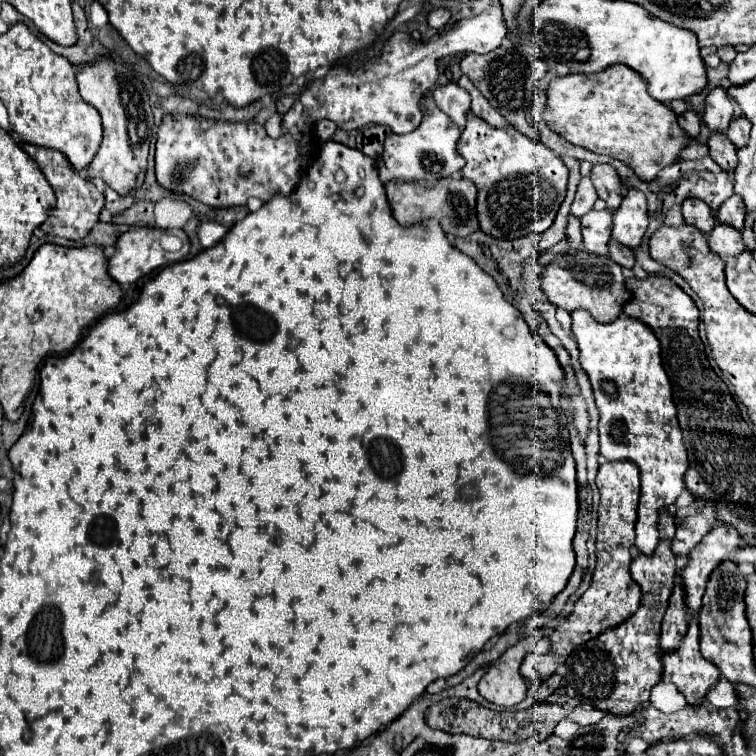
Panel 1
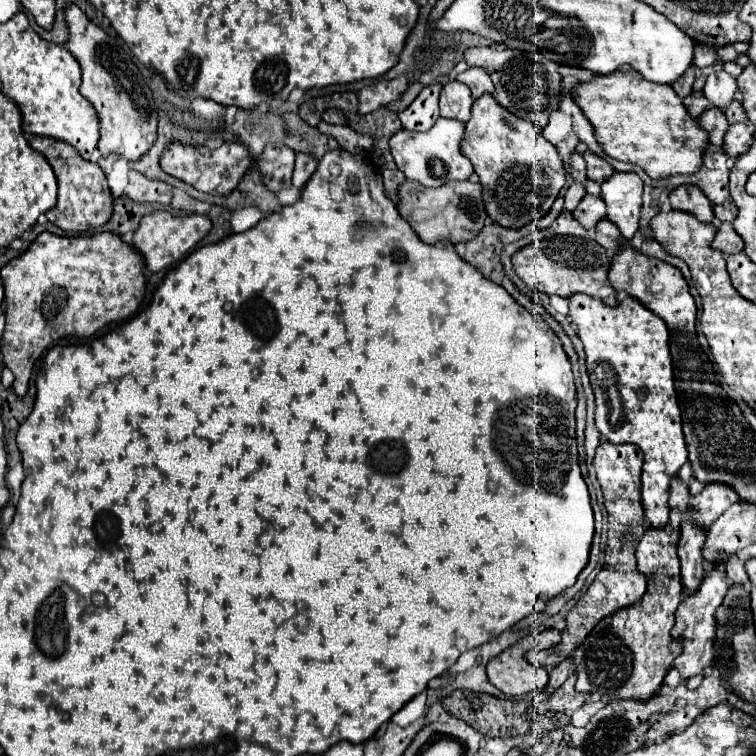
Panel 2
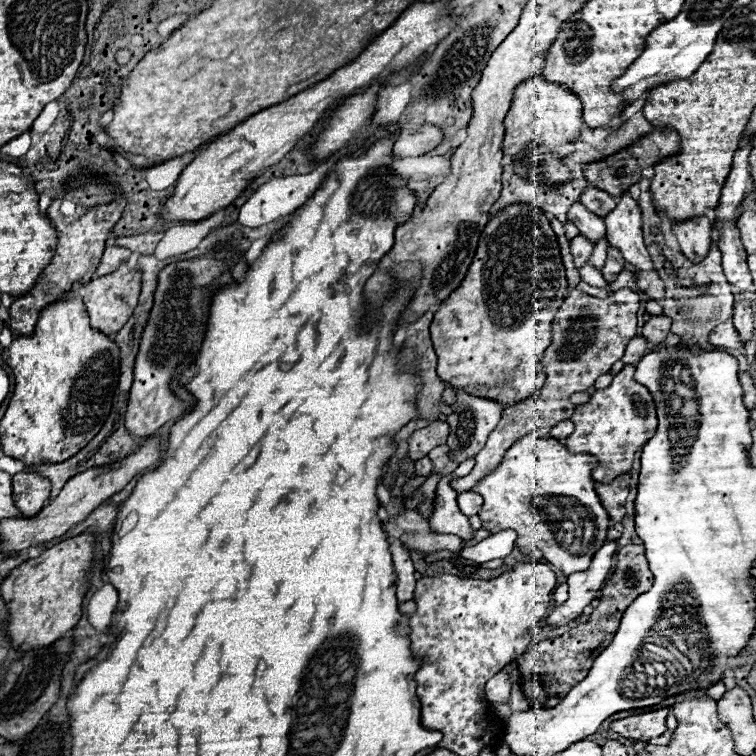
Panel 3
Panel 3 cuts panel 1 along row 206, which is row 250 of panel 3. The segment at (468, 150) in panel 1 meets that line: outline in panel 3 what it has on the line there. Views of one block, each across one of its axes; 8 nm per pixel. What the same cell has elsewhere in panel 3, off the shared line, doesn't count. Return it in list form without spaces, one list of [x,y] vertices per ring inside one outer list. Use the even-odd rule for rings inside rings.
[[[514,204],[514,206],[502,208],[486,224],[486,228],[484,228],[484,232],[480,236],[480,242],[478,242],[478,250],[476,250],[474,262],[470,264],[468,276],[464,278],[460,288],[456,292],[452,292],[452,296],[434,314],[434,320],[432,320],[432,326],[430,326],[430,336],[432,336],[434,350],[438,354],[438,376],[444,382],[448,382],[452,388],[456,388],[456,390],[466,390],[472,396],[496,400],[502,406],[518,404],[520,400],[528,400],[528,396],[534,396],[534,392],[542,388],[544,378],[546,378],[546,374],[542,370],[542,356],[544,356],[548,344],[552,342],[550,324],[552,324],[552,320],[556,316],[556,308],[560,308],[560,304],[564,300],[566,290],[568,290],[568,282],[566,282],[566,274],[564,274],[564,264],[562,264],[562,258],[560,258],[560,248],[558,248],[556,236],[552,232],[550,224],[548,224],[548,216],[538,206],[532,206],[532,204]]]

